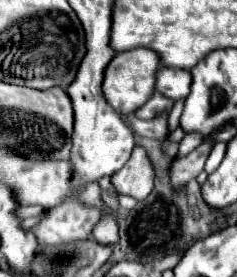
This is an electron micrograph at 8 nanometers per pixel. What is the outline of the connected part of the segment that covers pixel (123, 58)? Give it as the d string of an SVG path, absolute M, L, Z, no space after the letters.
M137 47L131 51L117 53L105 69L105 79L103 79L105 99L121 115L135 113L155 93L155 81L157 81L157 69L159 67L161 67L161 63L157 61L157 53L153 53L153 49Z

